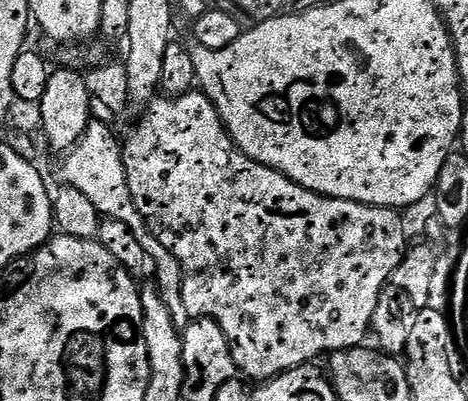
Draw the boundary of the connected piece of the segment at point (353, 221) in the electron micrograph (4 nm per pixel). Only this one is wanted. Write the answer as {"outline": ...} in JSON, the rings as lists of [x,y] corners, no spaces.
{"outline":[[[193,91],[191,93],[182,93],[179,97],[169,97],[167,95],[157,96],[155,99],[148,102],[146,108],[143,110],[144,118],[136,125],[136,130],[129,135],[128,141],[123,142],[122,148],[124,151],[124,166],[126,167],[126,183],[130,183],[130,195],[134,195],[134,207],[138,207],[138,211],[143,215],[145,223],[154,236],[157,237],[159,243],[169,249],[170,254],[180,264],[180,269],[183,273],[183,281],[180,285],[182,291],[181,303],[183,305],[183,312],[187,314],[189,318],[195,319],[198,317],[209,317],[214,319],[222,331],[226,335],[226,339],[230,343],[232,348],[232,358],[236,364],[237,370],[245,378],[253,377],[253,382],[263,383],[265,381],[271,381],[272,378],[277,377],[279,373],[284,373],[287,369],[293,369],[299,365],[306,365],[315,362],[315,357],[323,358],[325,355],[331,355],[337,353],[339,349],[355,349],[365,344],[364,336],[369,336],[372,328],[372,320],[374,319],[374,311],[378,307],[378,299],[382,295],[384,288],[388,286],[388,280],[394,275],[394,271],[398,267],[398,263],[404,258],[406,252],[406,244],[404,245],[404,221],[399,212],[395,209],[383,209],[377,205],[363,205],[357,201],[343,201],[337,197],[323,197],[321,193],[315,193],[310,191],[306,187],[302,187],[298,183],[294,183],[286,175],[282,175],[277,169],[271,169],[266,167],[262,163],[252,161],[241,151],[234,142],[232,137],[228,134],[228,128],[222,123],[222,119],[218,115],[218,111],[214,107],[214,103],[209,97],[206,96],[203,91]]]}

